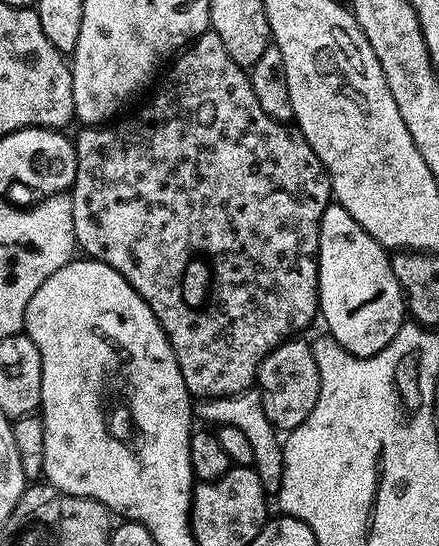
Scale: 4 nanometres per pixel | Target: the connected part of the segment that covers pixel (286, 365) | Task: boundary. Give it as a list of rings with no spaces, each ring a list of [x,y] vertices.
[[[292,338],[277,345],[259,367],[257,384],[263,391],[263,407],[267,411],[268,419],[272,422],[277,421],[280,433],[292,432],[297,424],[309,418],[321,390],[321,378],[311,344],[303,341],[303,338]]]

